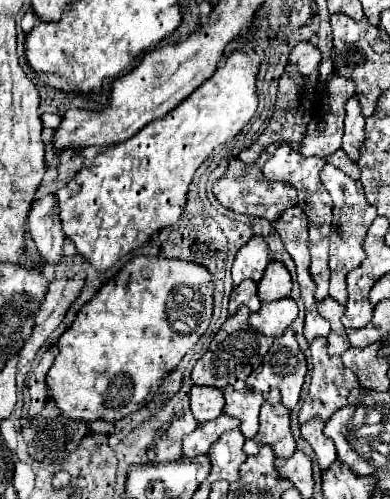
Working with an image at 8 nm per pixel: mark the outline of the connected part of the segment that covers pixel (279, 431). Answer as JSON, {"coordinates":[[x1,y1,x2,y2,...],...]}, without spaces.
{"coordinates":[[279,390,265,394,265,404,261,408,261,428,255,438,245,440,245,454,257,454,261,446,269,444,275,456,289,458,295,452,295,440,289,426,289,410,281,404]]}

